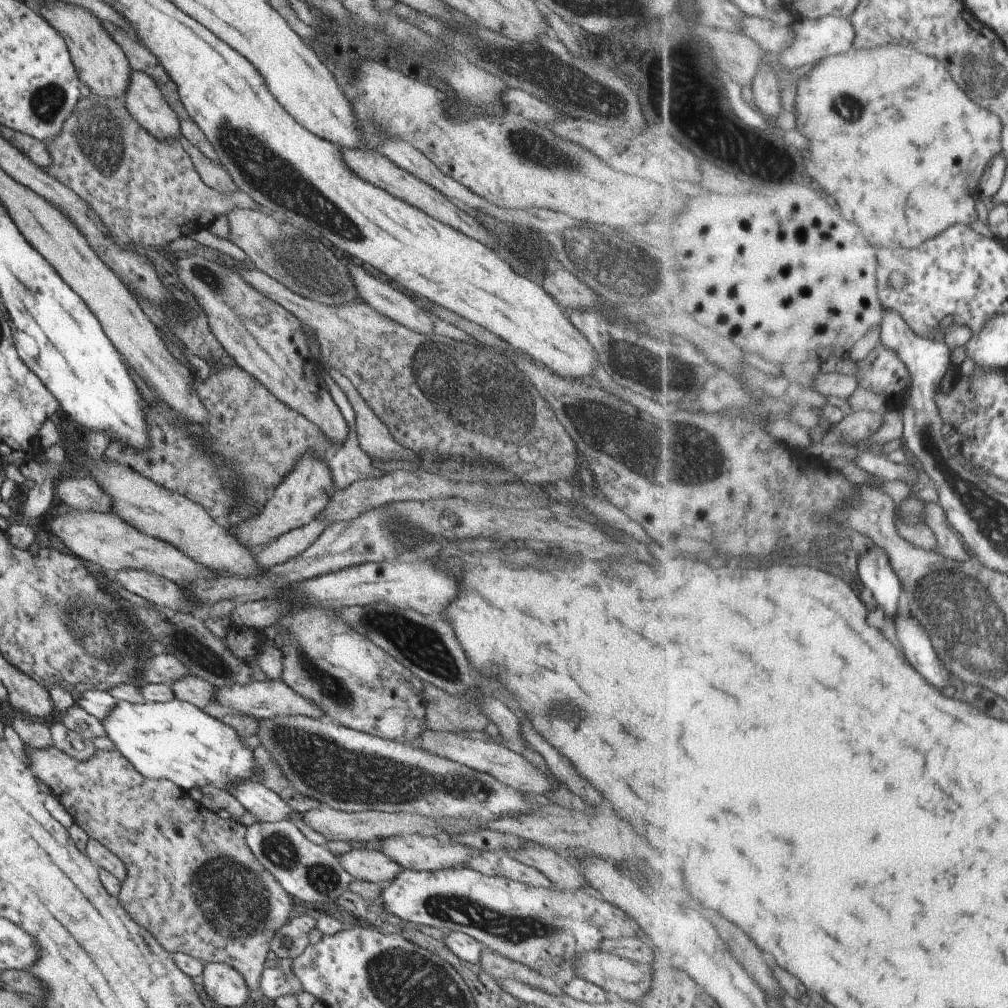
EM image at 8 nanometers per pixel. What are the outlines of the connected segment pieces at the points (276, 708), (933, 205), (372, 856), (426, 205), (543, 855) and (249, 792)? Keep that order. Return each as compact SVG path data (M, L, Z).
M281 679L272 681L255 681L251 684L231 689L216 688L214 702L223 708L230 708L233 712L244 712L254 717L271 719L272 717L306 716L314 719L325 719L324 712L313 701L308 701L300 694L297 694L290 686L287 686Z
M893 43L870 49L859 49L853 46L849 52L831 55L816 62L809 68L807 74L800 78L795 121L796 129L806 137L808 143L805 164L813 178L814 185L825 194L835 198L835 203L842 215L852 223L858 224L866 234L867 240L877 249L917 248L926 240L934 238L938 233L946 231L953 225L975 224L977 222L975 200L979 196L981 174L987 170L989 162L995 156L1001 156L1004 150L1002 144L1004 126L999 115L977 104L973 95L966 91L952 75L949 76L947 66L935 57L913 50L908 46Z
M357 850L342 854L338 859L343 870L346 870L354 879L367 882L390 883L402 870L396 862L379 850Z
M341 147L340 153L343 162L349 166L349 170L352 170L364 181L382 188L391 196L404 200L407 204L422 210L431 218L449 225L451 228L462 232L465 236L473 240L477 240L477 242L484 244L488 249L493 248L493 250L497 250L495 244L493 244L493 236L491 236L491 234L487 236L487 230L483 230L483 226L481 226L477 220L473 220L469 214L461 211L457 206L454 206L446 196L443 196L439 191L425 184L422 180L415 178L412 174L405 172L405 170L399 168L394 162L391 162L387 157L377 152L377 150L372 151L365 147L361 149Z
M523 840L518 849L509 849L507 854L527 866L535 867L553 882L555 888L582 888L585 882L581 872L570 860L537 843Z
M236 783L227 792L247 812L250 812L257 822L276 823L289 821L289 816L294 811L281 800L279 795L276 795L259 783Z

